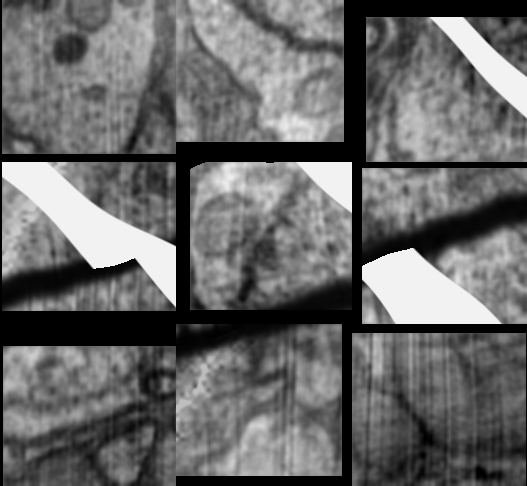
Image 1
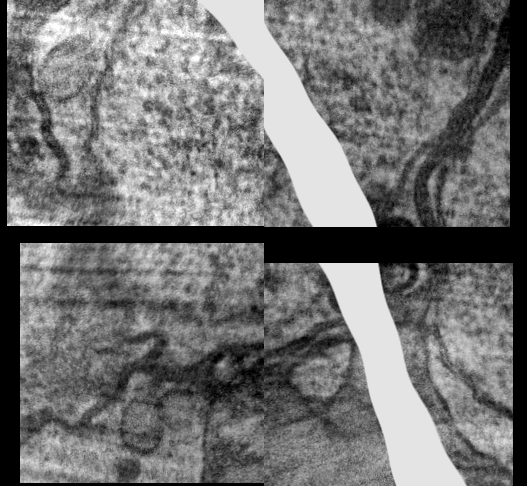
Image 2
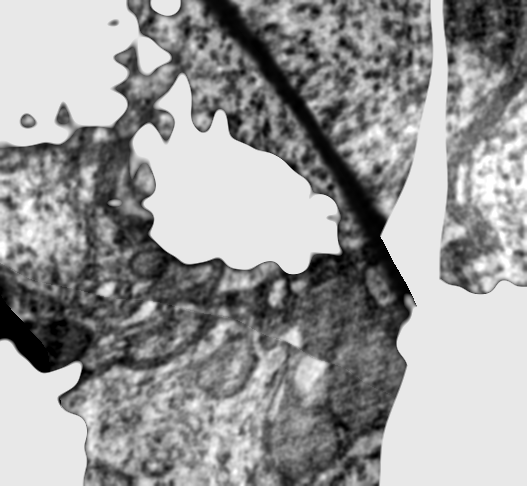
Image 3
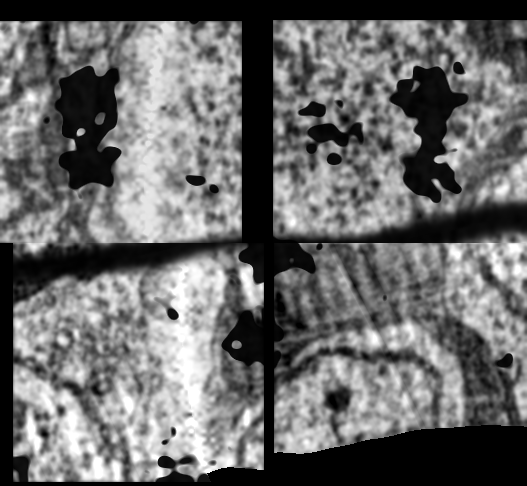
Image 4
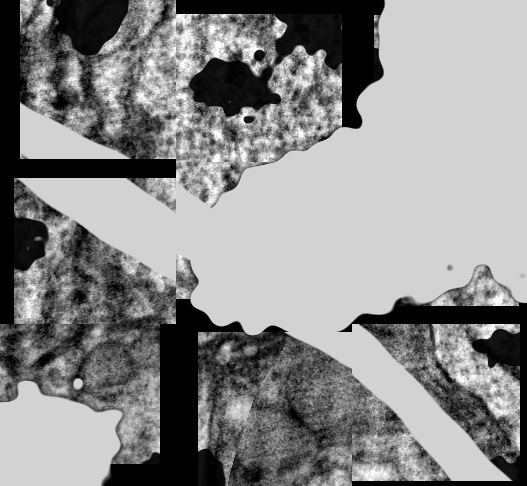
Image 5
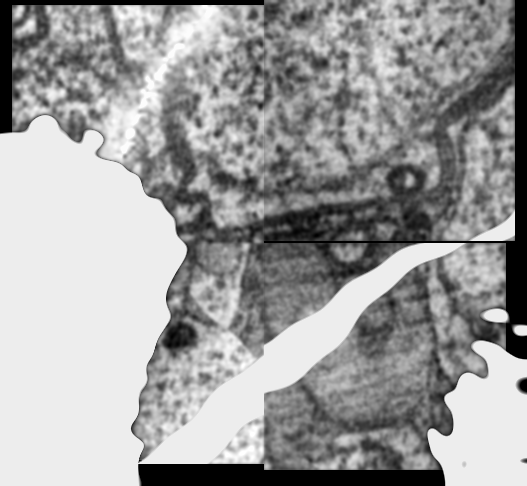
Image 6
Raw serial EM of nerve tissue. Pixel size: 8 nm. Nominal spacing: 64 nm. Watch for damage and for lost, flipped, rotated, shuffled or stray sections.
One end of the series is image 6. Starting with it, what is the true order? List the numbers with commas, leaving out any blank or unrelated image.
6, 1, 2, 5, 3, 4

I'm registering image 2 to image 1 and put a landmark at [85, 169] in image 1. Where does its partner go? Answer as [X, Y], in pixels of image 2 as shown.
[244, 89]

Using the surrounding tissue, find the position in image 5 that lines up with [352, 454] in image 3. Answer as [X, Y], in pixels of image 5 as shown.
[317, 455]

